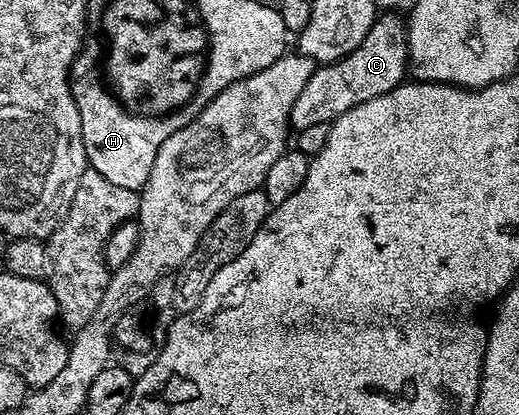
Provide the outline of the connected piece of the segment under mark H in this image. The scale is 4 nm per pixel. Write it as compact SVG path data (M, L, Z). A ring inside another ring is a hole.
M85 40L84 48L81 49L79 55L76 57L75 63L72 64L72 71L70 74L71 78L76 81L78 81L78 79L84 79L84 78L86 79L89 78L89 80L94 81L90 85L90 89L92 91L92 101L88 102L87 105L86 103L85 105L80 105L78 109L78 115L82 119L82 143L86 147L86 155L88 156L88 163L91 169L93 169L94 171L98 171L98 175L106 175L106 179L110 179L110 183L118 183L118 187L126 187L127 189L130 189L130 183L132 183L132 171L150 171L150 167L154 167L154 159L158 155L158 147L162 147L162 143L164 142L164 140L167 139L169 135L172 134L173 130L180 128L182 121L181 118L178 119L176 117L170 117L166 121L158 121L152 115L148 116L147 118L143 117L143 115L140 114L140 111L134 111L138 113L128 113L127 107L129 108L129 106L125 104L123 100L121 100L122 102L115 101L114 98L109 97L105 85L102 82L100 82L100 80L102 80L103 77L107 78L109 76L110 65L104 65L104 63L98 63L98 65L96 65L96 69L92 71L92 63L94 63L94 57L96 57L96 53L98 53L98 49L96 49L96 45L91 45L91 43Z

